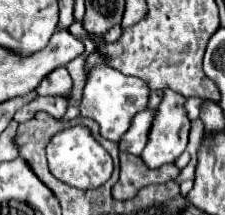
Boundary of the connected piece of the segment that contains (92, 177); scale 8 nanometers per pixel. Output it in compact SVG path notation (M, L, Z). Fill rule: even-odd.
M81 124L57 132L47 146L47 158L49 158L49 168L53 170L55 178L59 178L65 184L77 184L77 188L83 188L83 190L101 186L103 182L109 180L109 176L113 172L111 156L93 138L91 130Z

